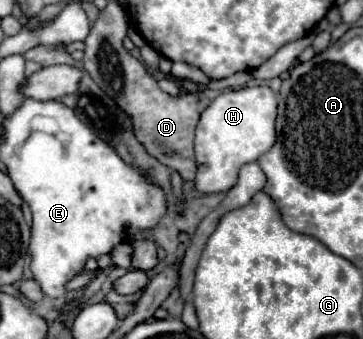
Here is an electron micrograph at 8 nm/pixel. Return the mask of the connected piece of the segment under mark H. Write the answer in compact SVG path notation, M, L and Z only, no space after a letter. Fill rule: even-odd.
M245 87L237 91L227 91L215 97L207 111L199 117L195 129L195 157L197 157L197 179L195 189L199 193L225 193L237 183L239 167L251 161L257 161L263 153L267 153L275 143L275 117L277 117L277 95L269 87Z

